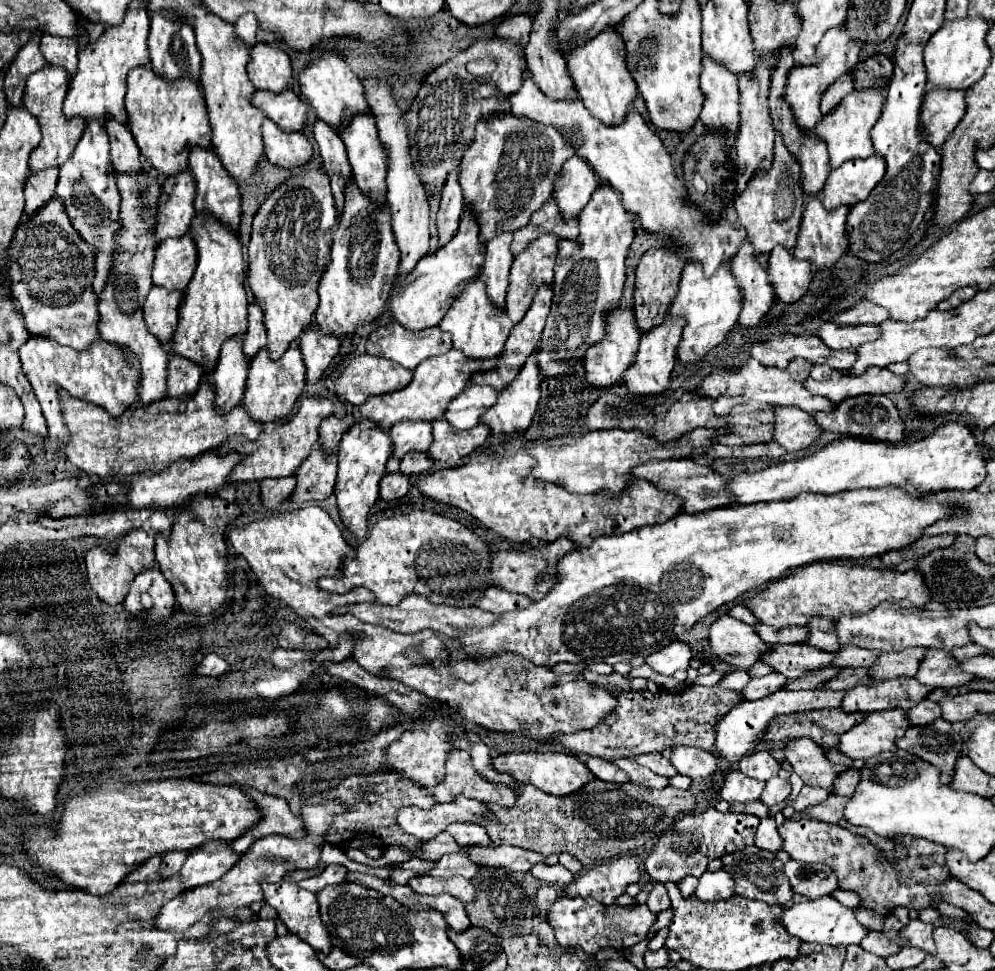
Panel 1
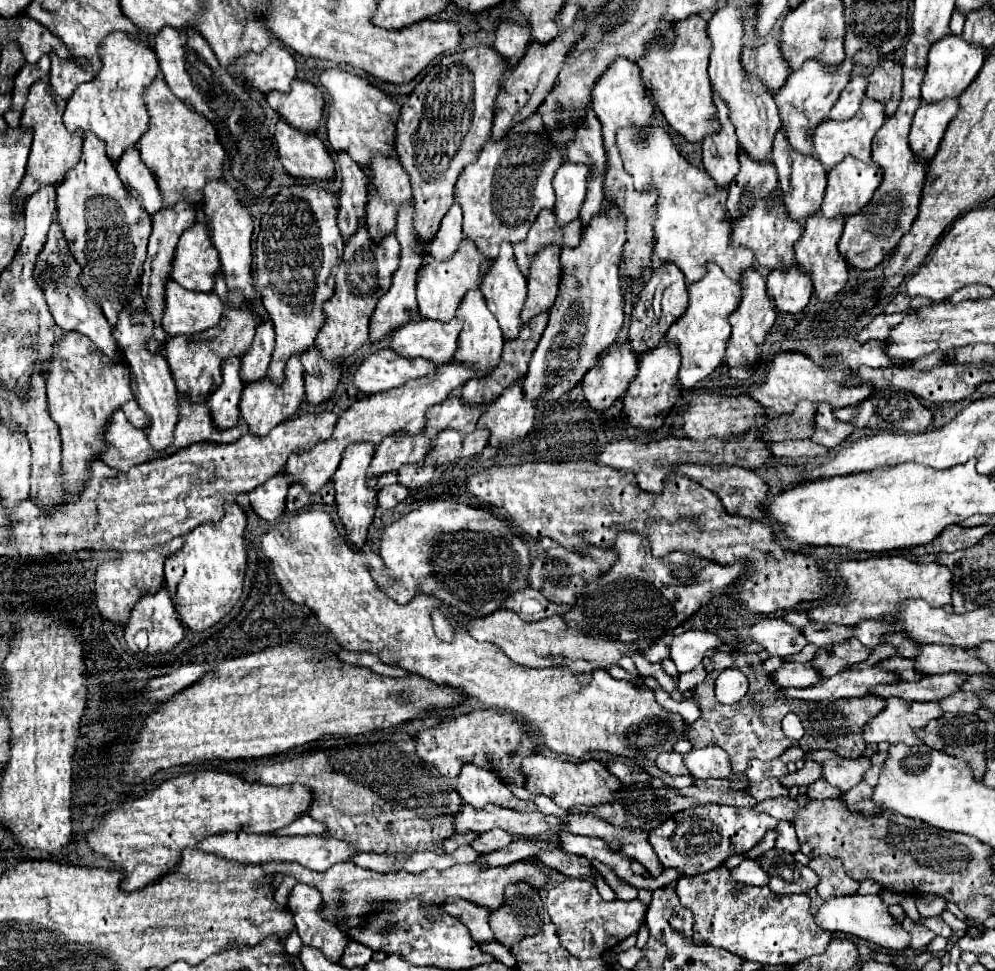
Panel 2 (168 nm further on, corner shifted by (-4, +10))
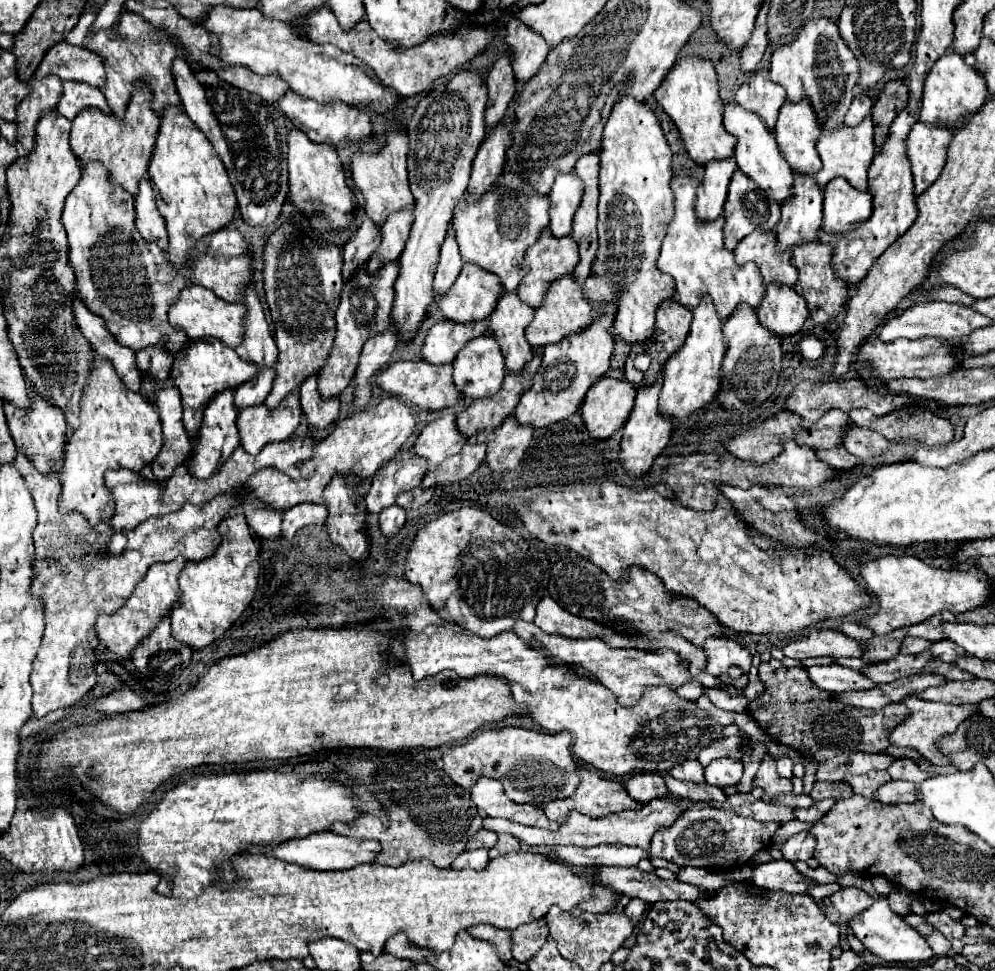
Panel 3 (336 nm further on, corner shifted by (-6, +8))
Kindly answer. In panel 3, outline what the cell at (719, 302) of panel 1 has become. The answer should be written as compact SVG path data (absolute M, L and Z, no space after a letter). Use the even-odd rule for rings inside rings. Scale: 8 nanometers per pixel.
M703 294L699 306L693 310L693 322L683 346L665 362L659 412L669 414L677 420L685 420L691 412L707 406L717 396L717 390L721 386L721 362L727 350L721 328L723 320L715 312L713 300Z

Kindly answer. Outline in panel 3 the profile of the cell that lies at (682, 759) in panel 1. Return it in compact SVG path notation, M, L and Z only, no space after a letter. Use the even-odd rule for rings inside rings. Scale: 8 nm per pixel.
M717 758L705 766L705 782L719 788L735 786L741 780L741 774L743 774L743 764L741 760L733 758Z

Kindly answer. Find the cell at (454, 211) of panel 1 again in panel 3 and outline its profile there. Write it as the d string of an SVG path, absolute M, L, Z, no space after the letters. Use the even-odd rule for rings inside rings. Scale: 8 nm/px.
M453 228L447 230L447 238L441 246L441 256L439 256L439 266L437 266L437 274L435 274L435 294L445 292L457 278L457 274L463 268L463 260L461 260L461 252L455 240L455 232Z

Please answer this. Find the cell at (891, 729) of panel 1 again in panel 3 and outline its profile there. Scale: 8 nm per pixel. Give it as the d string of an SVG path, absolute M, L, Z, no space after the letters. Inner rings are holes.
M907 696L907 698L903 700L903 704L909 708L909 716L889 734L889 742L891 742L893 746L909 746L909 748L915 748L921 756L925 756L929 762L933 762L933 764L937 764L937 766L949 764L949 758L945 758L945 756L937 750L935 742L937 742L941 736L945 736L945 734L949 734L949 732L955 732L955 728L957 728L965 718L977 714L977 708L971 706L971 704L959 704L959 706L955 706L955 704L943 704L943 702L923 702L923 700L915 698L915 696Z

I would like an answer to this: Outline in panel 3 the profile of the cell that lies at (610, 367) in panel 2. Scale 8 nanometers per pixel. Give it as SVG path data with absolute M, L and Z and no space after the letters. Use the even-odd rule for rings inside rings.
M599 378L587 392L581 414L593 438L609 438L619 430L633 408L635 386L627 378Z

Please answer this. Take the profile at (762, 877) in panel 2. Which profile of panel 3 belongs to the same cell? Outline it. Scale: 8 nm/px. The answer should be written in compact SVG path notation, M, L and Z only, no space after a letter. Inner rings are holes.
M775 860L767 864L757 864L753 868L753 884L765 890L785 890L791 894L807 894L807 888L815 882L801 876L791 862Z

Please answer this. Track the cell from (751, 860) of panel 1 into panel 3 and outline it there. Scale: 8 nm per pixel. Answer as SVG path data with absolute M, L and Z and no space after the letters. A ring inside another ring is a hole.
M813 884L807 892L809 892L809 896L813 896L815 900L823 900L823 898L831 896L831 894L837 892L837 890L839 890L839 884Z

